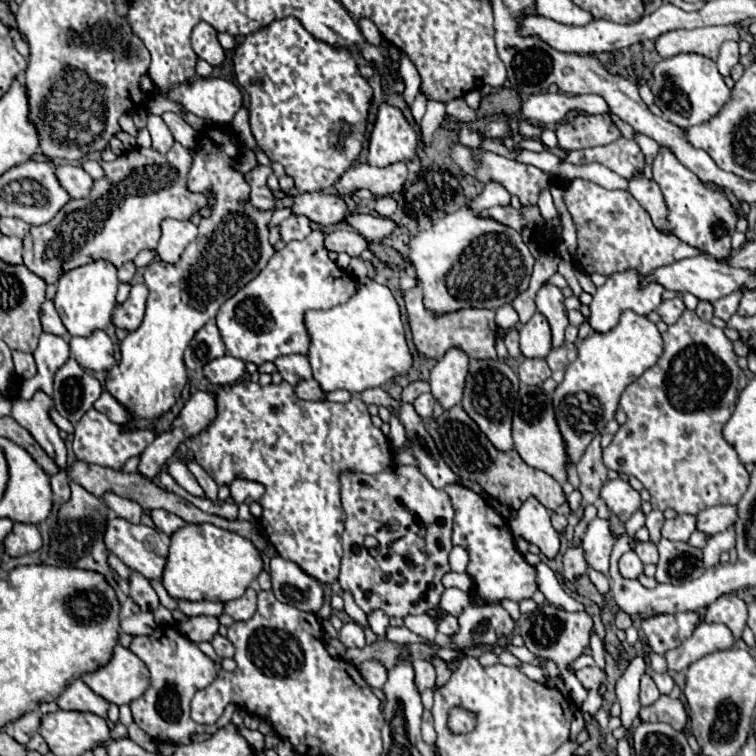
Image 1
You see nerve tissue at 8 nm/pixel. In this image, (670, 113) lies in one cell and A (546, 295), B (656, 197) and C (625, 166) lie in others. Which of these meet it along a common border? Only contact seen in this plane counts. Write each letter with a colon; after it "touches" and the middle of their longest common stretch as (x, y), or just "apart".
A: apart
B: apart
C: apart

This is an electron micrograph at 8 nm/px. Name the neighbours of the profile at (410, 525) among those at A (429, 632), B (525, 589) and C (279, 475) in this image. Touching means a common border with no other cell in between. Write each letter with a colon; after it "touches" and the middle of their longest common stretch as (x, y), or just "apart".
A: touches (414, 614)
B: touches (454, 515)
C: touches (343, 509)

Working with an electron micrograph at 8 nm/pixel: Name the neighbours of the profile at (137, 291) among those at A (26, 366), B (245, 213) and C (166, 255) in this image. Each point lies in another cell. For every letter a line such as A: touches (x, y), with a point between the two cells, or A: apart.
A: apart
B: touches (144, 312)
C: apart

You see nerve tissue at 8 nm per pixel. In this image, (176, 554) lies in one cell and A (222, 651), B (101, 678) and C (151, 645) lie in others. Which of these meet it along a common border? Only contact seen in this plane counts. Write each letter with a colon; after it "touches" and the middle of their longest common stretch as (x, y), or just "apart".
A: apart
B: apart
C: apart

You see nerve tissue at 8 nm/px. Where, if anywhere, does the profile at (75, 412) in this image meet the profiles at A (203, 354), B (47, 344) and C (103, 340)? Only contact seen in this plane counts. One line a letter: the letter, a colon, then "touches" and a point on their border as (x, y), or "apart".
A: apart
B: touches (55, 375)
C: touches (80, 364)

